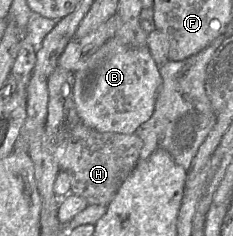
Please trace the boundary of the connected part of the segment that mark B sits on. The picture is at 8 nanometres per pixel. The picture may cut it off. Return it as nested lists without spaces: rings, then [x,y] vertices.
[[[116,37],[99,47],[73,76],[76,112],[83,124],[99,132],[135,133],[151,117],[162,85],[159,68],[149,49],[130,47]]]

